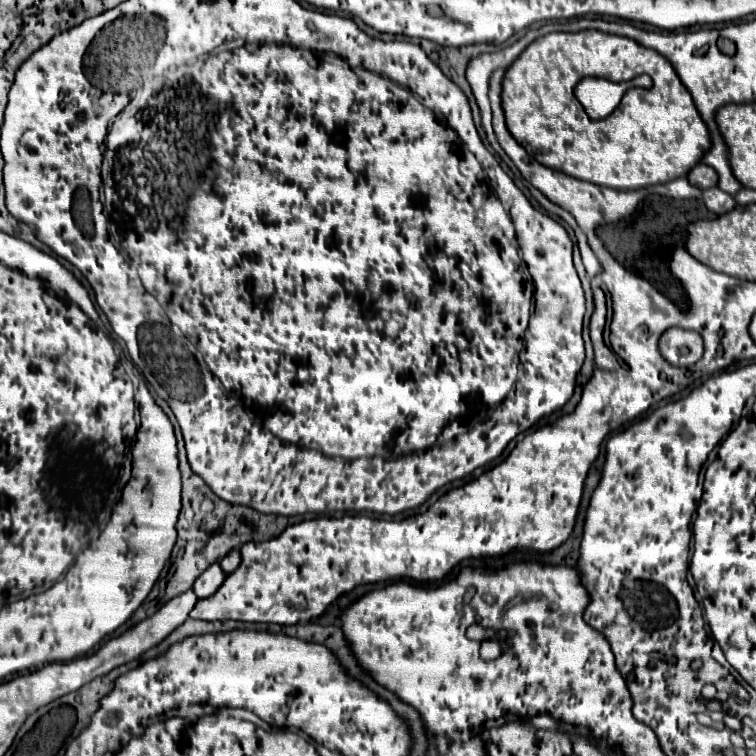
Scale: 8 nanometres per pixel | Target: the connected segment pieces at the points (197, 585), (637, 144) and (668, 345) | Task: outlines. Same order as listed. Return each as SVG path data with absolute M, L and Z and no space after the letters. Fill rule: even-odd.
M214 562L214 564L210 564L210 566L196 578L192 590L196 592L198 598L208 598L208 596L212 596L212 594L220 588L220 584L224 582L224 578L226 578L226 574L224 574L224 570L220 568L220 562Z
M598 30L554 32L532 42L518 56L512 68L506 70L502 82L502 108L506 114L506 126L512 136L540 164L564 172L568 176L616 190L636 190L652 184L664 184L680 176L688 176L688 172L702 160L702 156L712 146L708 126L704 124L690 92L678 78L672 64L656 50L644 48L632 38L614 36ZM640 74L648 74L654 80L652 90L628 90L620 106L604 120L588 118L582 104L574 96L578 80L586 76L606 78L610 82L626 82Z
M668 328L660 336L660 354L664 360L668 360L672 366L682 366L690 368L702 358L702 336L694 330L684 330L684 328Z

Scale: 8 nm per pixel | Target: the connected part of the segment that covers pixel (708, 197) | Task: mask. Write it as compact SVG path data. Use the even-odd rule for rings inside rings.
M708 188L708 190L704 190L704 204L706 204L706 208L710 212L714 212L718 216L730 212L732 208L736 208L736 200L730 194L722 192L720 188Z

